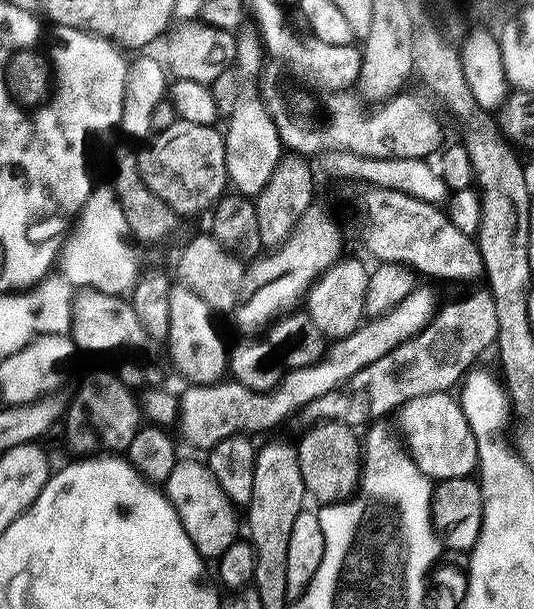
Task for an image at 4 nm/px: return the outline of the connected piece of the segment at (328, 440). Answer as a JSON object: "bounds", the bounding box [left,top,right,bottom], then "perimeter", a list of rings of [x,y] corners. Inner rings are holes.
{"bounds":[298,422,362,505],"perimeter":[[[324,422],[313,426],[304,440],[298,443],[300,468],[304,490],[317,499],[320,505],[337,505],[351,500],[362,483],[362,443],[356,440],[357,432],[347,423]]]}

